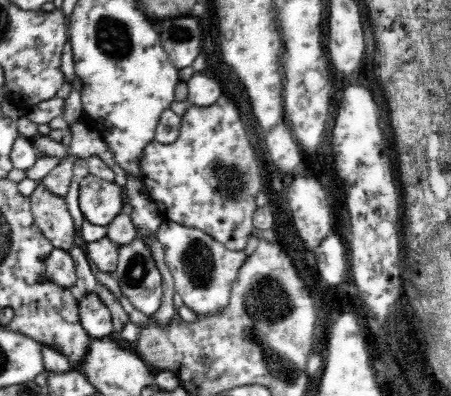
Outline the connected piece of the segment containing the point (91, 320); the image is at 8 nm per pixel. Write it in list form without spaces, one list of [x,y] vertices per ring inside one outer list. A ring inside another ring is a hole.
[[[93,290],[82,292],[82,296],[77,299],[76,309],[78,309],[78,320],[88,336],[93,338],[110,339],[115,332],[111,312],[105,303],[104,298],[100,298]]]

